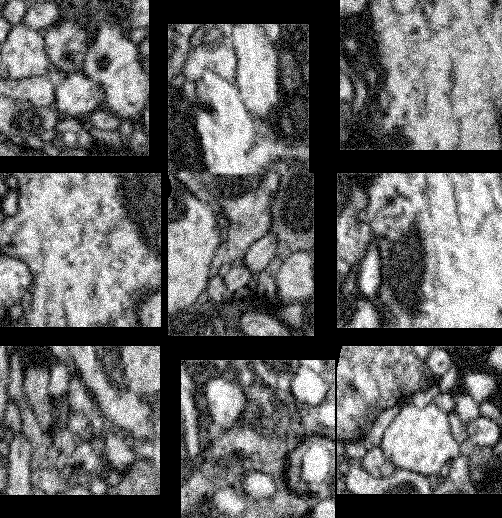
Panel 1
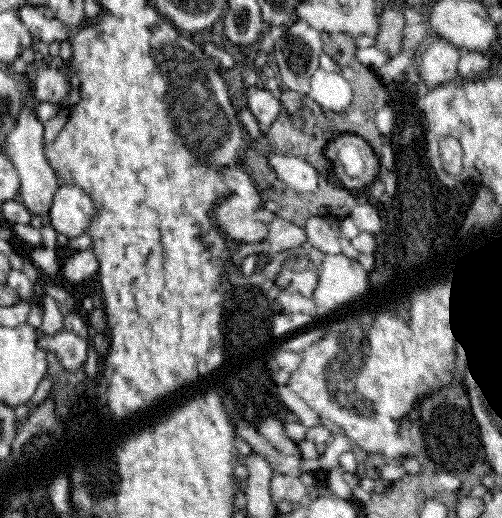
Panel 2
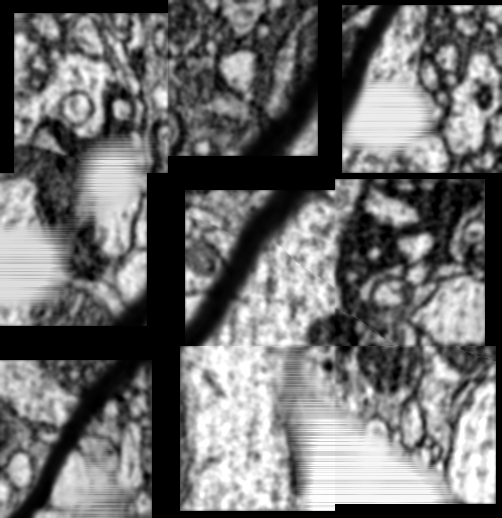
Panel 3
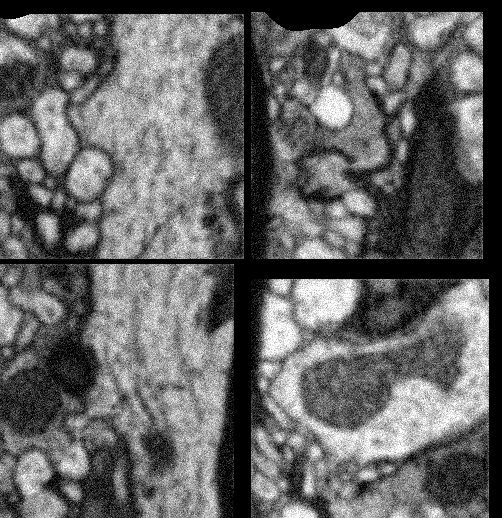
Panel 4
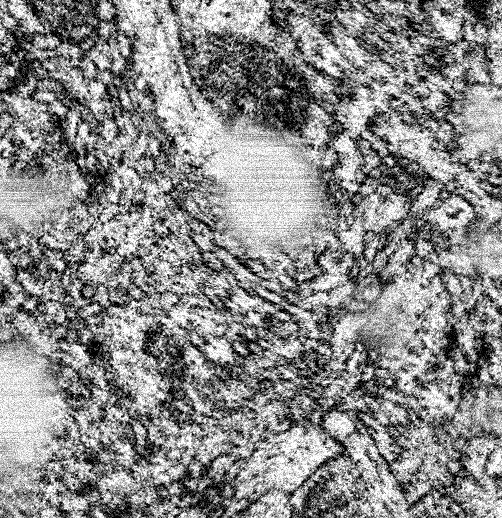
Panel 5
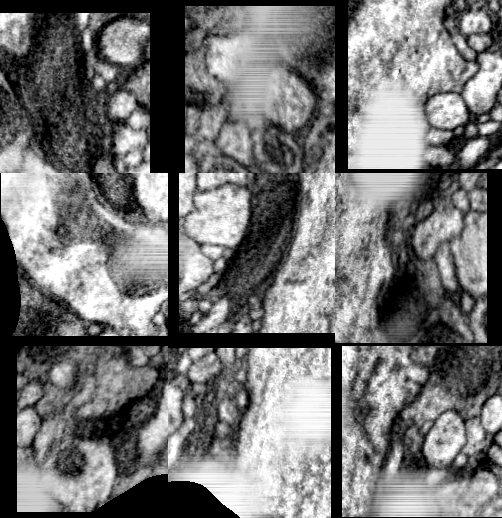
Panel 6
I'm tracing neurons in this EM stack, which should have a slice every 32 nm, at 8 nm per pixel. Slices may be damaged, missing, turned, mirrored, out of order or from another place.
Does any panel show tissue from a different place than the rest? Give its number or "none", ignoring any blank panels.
5

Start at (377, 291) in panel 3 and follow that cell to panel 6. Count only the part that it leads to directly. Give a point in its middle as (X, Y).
(444, 222)

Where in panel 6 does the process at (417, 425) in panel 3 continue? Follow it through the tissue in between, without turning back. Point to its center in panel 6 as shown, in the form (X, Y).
(494, 417)

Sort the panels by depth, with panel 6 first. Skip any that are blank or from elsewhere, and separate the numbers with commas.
6, 4, 2, 1, 3

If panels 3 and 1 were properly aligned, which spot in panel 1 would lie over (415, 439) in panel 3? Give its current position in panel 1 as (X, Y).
(254, 262)

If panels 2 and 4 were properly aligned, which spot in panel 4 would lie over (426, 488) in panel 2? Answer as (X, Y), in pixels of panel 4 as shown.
(397, 490)

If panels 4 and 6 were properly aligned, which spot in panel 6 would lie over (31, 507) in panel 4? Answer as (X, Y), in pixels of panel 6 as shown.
(468, 499)

